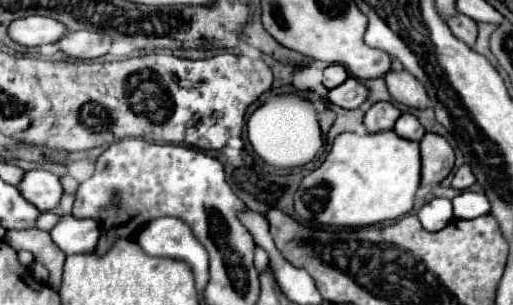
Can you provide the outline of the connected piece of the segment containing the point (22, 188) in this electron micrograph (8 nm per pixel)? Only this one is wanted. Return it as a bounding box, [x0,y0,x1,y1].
[18,169,64,211]

